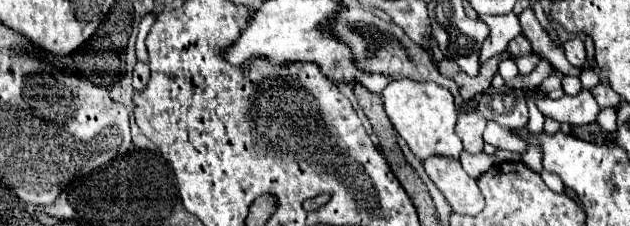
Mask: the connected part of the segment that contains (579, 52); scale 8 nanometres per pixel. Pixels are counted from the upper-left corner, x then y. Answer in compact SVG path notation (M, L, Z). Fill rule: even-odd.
M572 37L568 39L564 45L564 51L566 51L566 59L574 65L574 67L582 67L584 61L586 61L586 49L584 49L584 41L578 39L578 37Z

